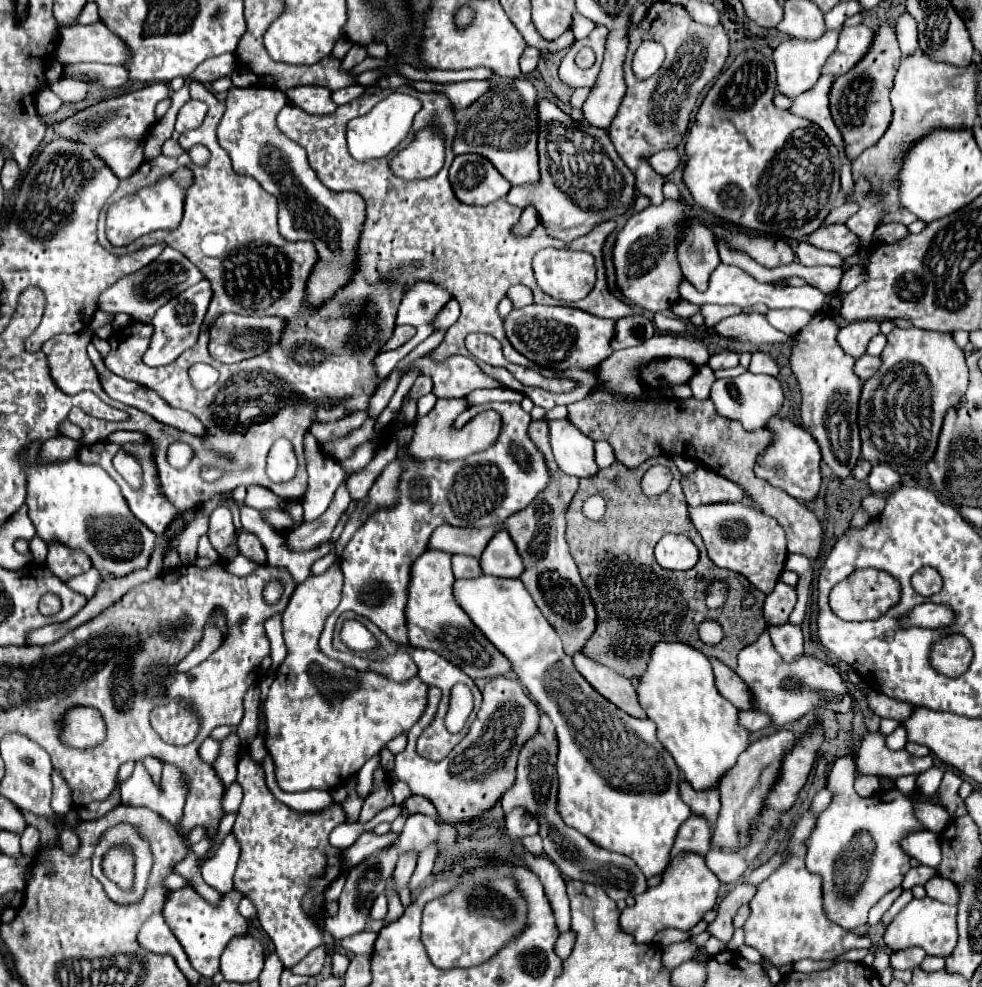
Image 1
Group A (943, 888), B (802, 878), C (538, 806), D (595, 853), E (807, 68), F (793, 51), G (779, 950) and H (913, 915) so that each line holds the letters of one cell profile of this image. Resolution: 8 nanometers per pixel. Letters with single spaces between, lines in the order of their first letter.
A
B G
C D
E F
H

